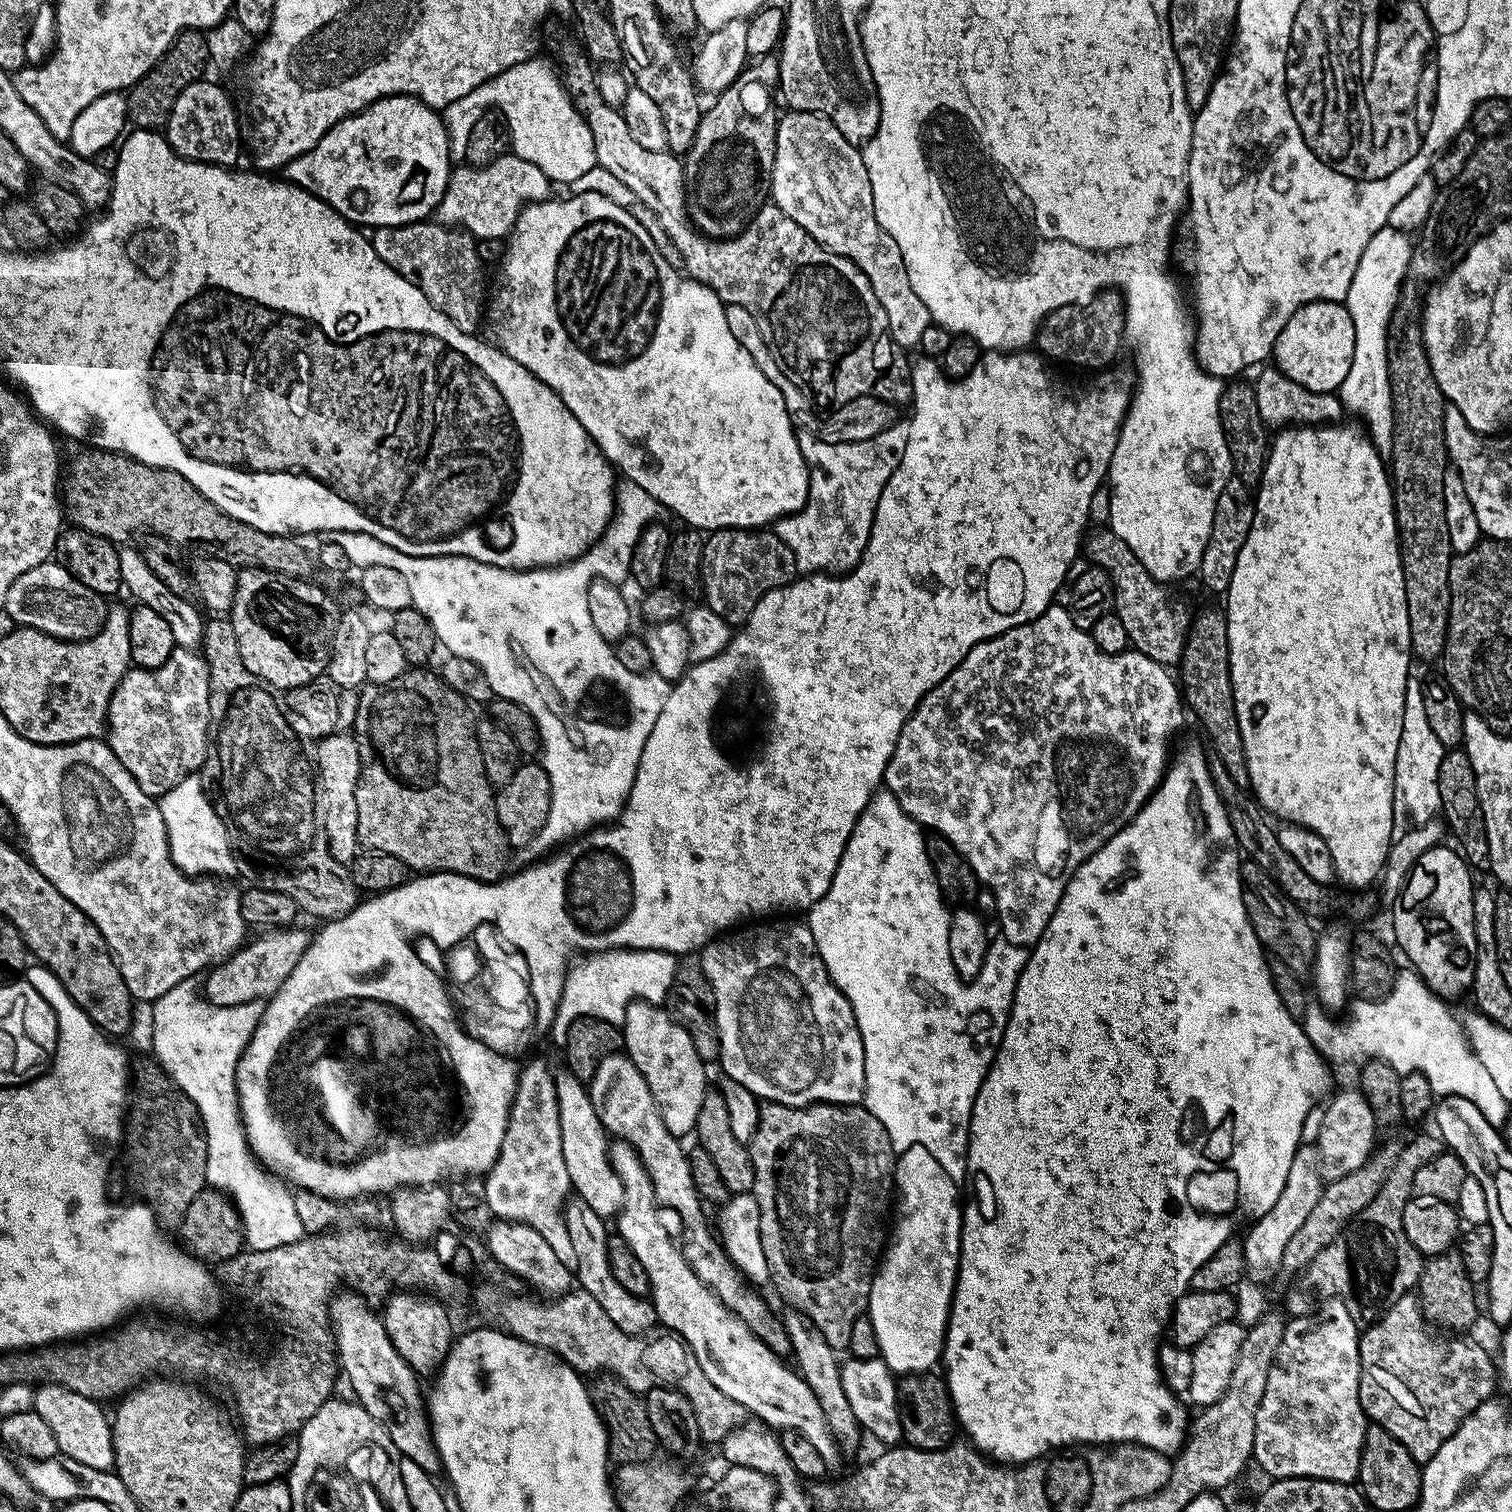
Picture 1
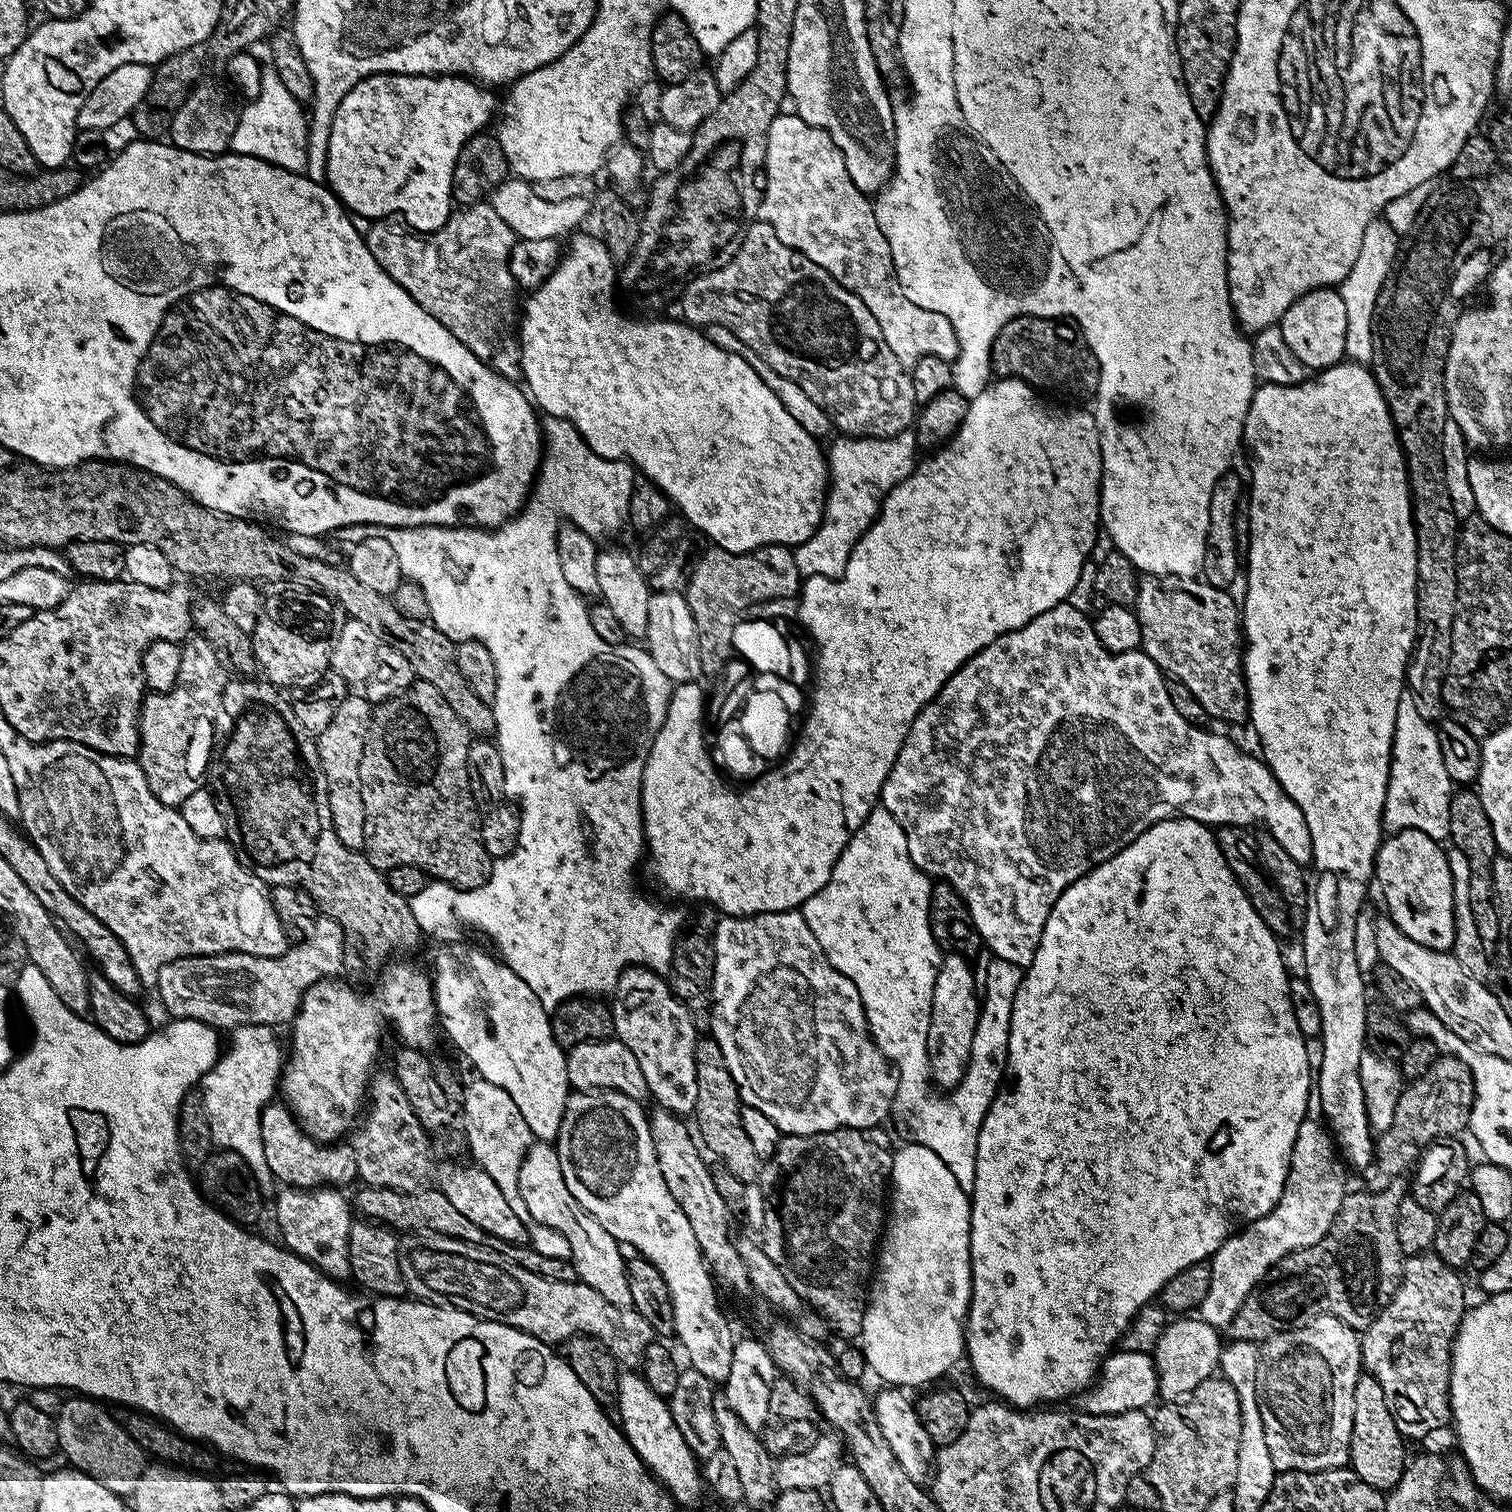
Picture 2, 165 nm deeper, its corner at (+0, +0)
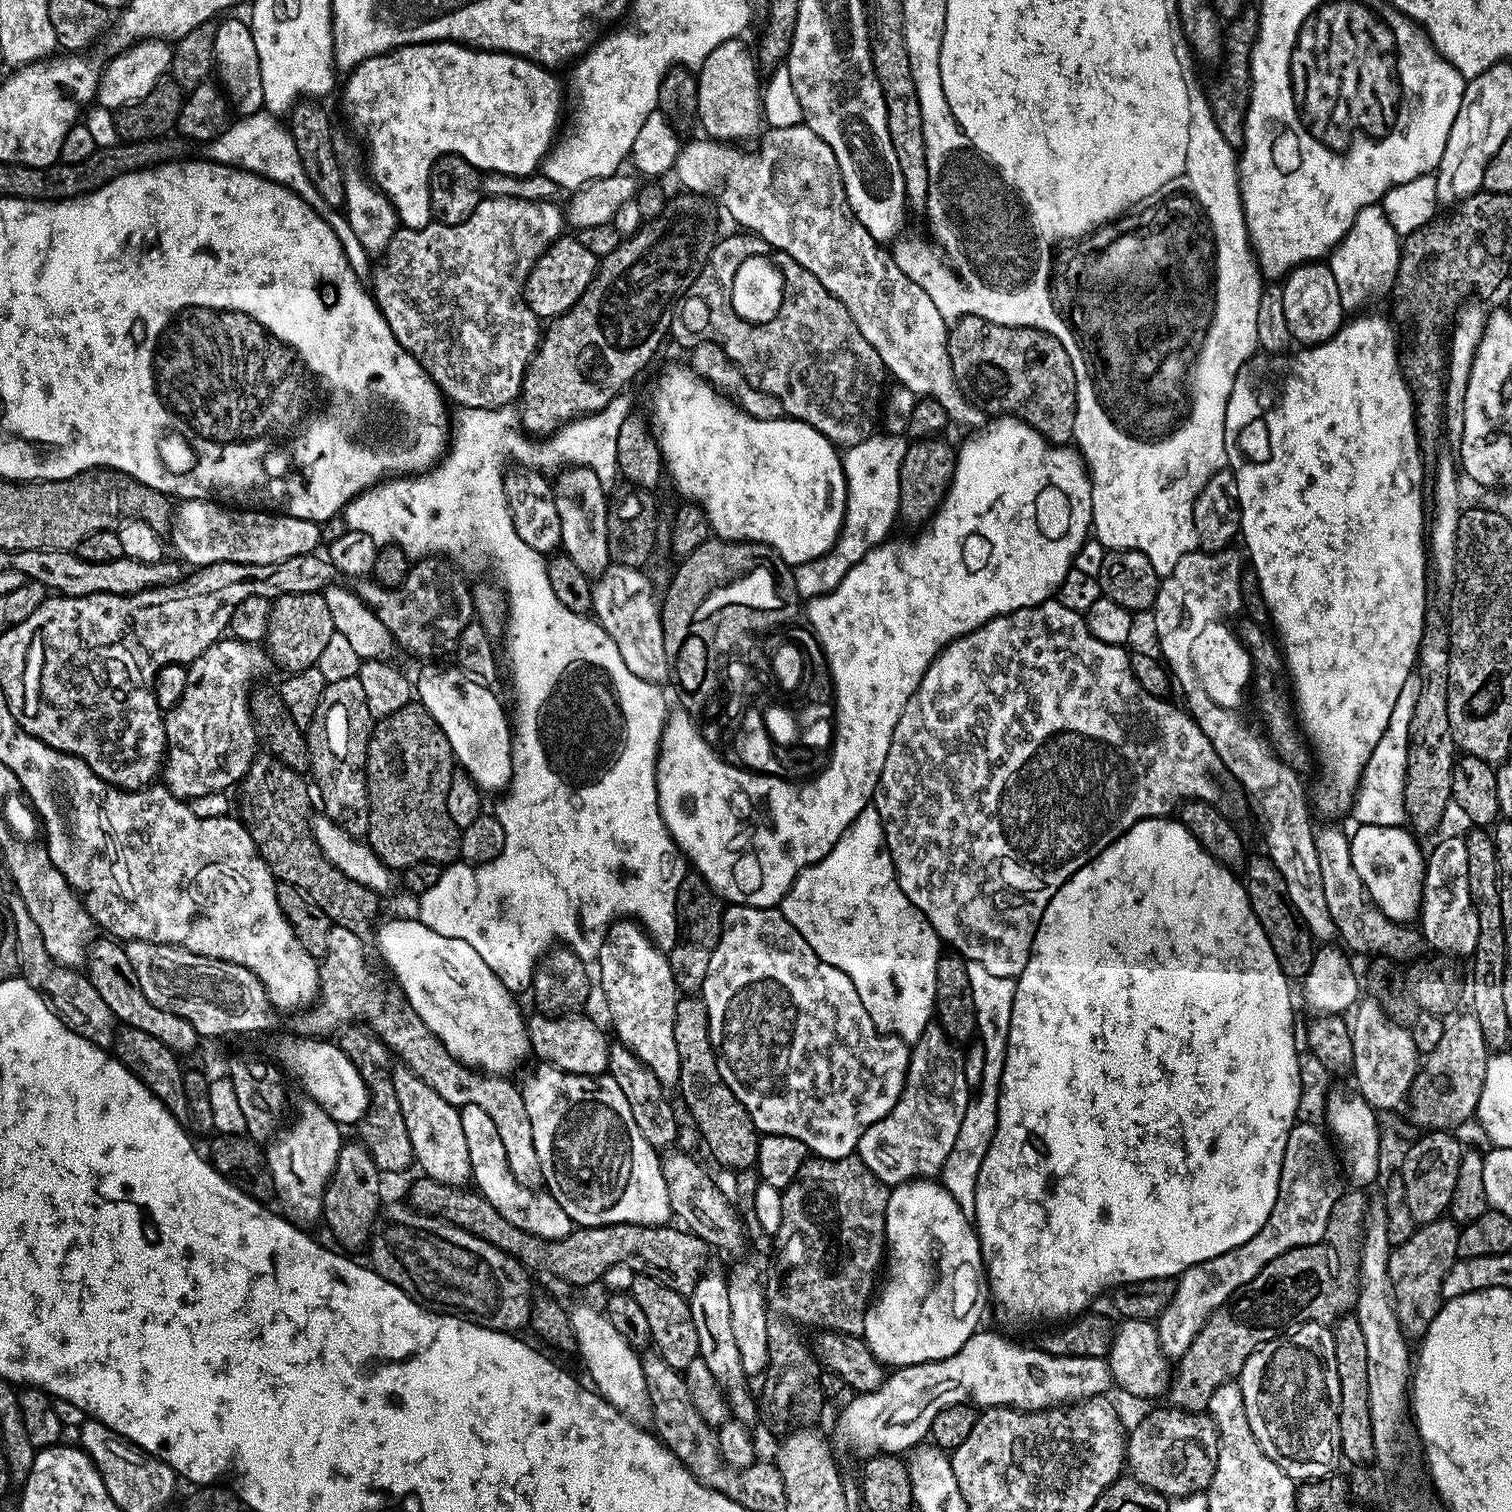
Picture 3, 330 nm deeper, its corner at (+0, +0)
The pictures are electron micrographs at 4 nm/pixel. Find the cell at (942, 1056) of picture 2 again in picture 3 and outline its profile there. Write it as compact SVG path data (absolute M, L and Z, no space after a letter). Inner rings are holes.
M940 1022L928 1024L926 1030L922 1030L922 1034L911 1045L908 1053L908 1073L899 1102L892 1107L890 1114L867 1128L860 1139L860 1161L883 1184L895 1186L917 1178L936 1178L943 1173L944 1163L946 1158L950 1158L950 1150L954 1150L958 1130L962 1130L962 1118L966 1118L970 1103L968 1072L964 1069L964 1056L960 1053L960 1048L961 1045L957 1041L948 1037Z

